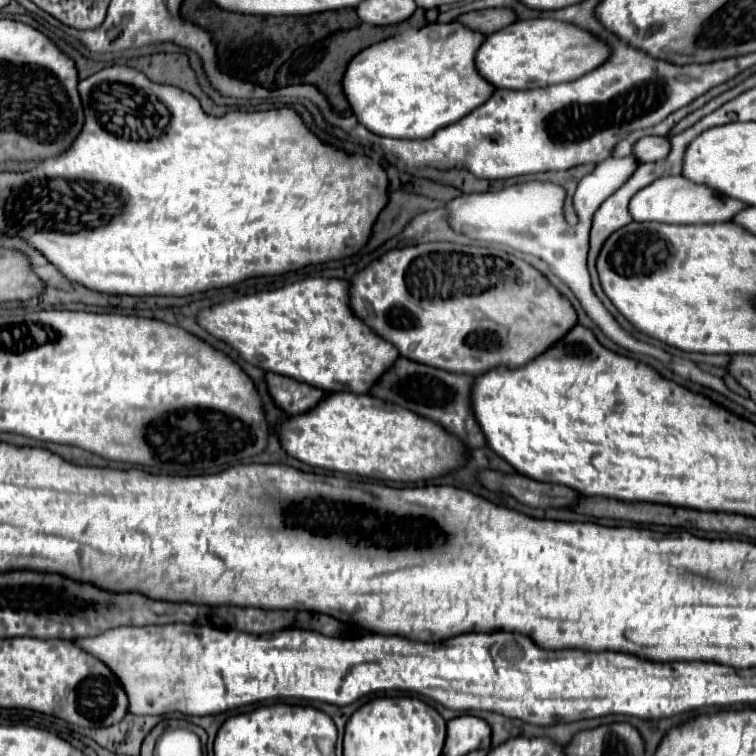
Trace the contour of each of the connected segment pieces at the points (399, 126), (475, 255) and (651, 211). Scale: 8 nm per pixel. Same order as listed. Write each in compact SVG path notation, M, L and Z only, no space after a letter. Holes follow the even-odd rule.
M429 23L355 55L343 77L343 89L359 123L383 137L427 139L439 127L469 115L495 91L475 71L475 51L483 39L485 35L467 31L459 23Z
M435 241L435 243L421 243L421 245L411 245L405 249L393 249L389 253L385 253L381 259L373 261L373 265L369 265L367 269L359 271L353 279L351 279L351 309L355 311L357 317L361 317L375 333L379 333L383 339L387 339L389 343L393 343L399 353L407 359L415 359L417 363L427 363L431 367L443 367L445 371L455 371L455 373L469 373L469 375L483 375L485 371L491 371L495 367L523 367L529 363L529 359L539 357L539 353L547 351L547 347L551 347L551 343L557 343L561 339L561 335L567 333L569 327L577 325L577 313L571 305L571 301L567 297L563 297L549 281L547 277L537 271L533 265L525 263L519 257L513 257L507 251L501 249L491 249L491 247L473 247L473 245L457 245L457 243L447 243L447 241ZM483 279L505 279L499 285L491 285L487 289L483 289Z
M683 175L677 177L661 177L641 189L629 203L629 211L633 221L663 221L663 223L715 223L715 221L731 221L739 211L743 211L747 203L739 203L739 199L727 199L727 195L719 195L709 187L699 187Z

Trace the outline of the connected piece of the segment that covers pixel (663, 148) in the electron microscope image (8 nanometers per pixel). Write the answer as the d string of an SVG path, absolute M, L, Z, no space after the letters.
M643 137L635 145L635 157L639 163L651 163L665 159L671 151L669 137Z

